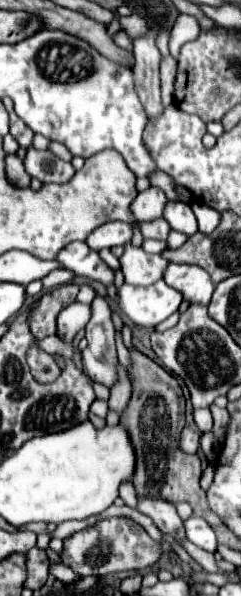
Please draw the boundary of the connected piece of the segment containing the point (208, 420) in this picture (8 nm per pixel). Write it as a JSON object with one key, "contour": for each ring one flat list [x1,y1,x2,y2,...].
{"contour":[[194,409,194,421,202,433,212,431,212,413,210,409]]}

